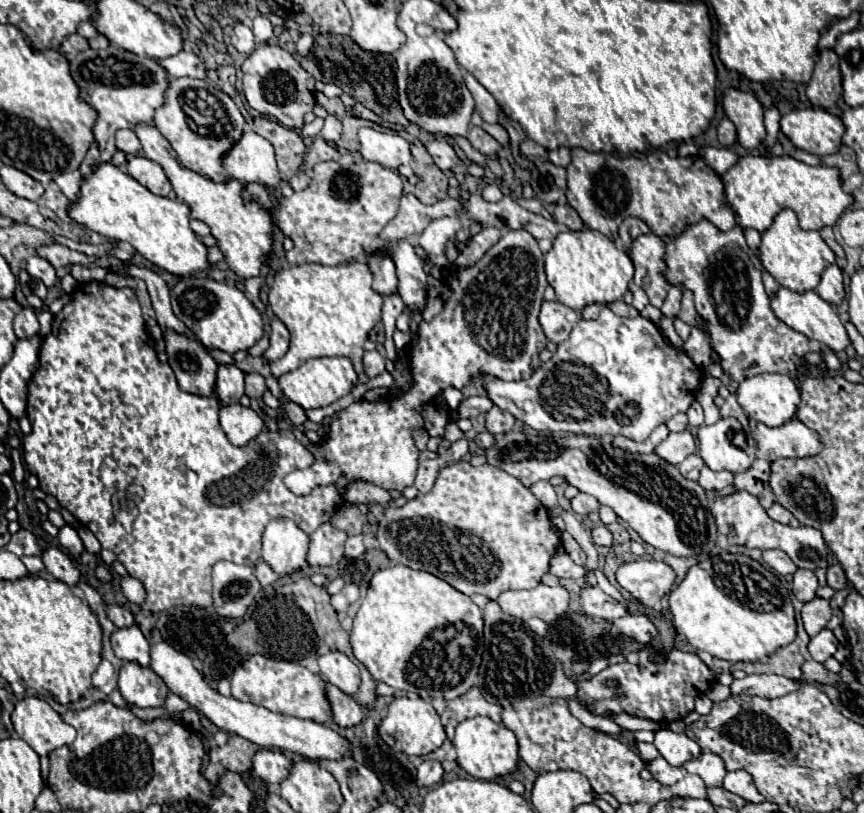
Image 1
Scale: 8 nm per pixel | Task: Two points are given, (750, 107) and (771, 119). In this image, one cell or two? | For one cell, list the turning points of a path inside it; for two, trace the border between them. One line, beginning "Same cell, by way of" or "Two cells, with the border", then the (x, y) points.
Two cells, with the border (763, 147), (767, 134), (767, 130), (764, 124), (764, 114), (766, 110)

